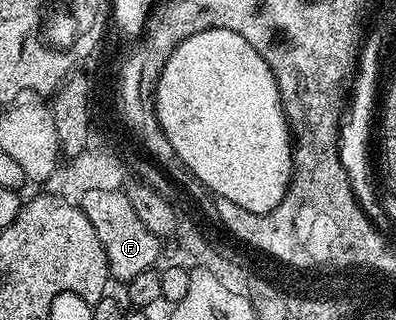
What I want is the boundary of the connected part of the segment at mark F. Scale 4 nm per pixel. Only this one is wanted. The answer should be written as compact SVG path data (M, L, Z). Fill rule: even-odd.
M93 189L84 192L80 199L80 205L84 216L96 228L96 236L100 236L100 244L104 244L104 252L108 256L108 268L111 279L120 280L125 284L137 276L140 272L148 272L159 265L158 253L162 246L158 238L146 227L147 219L137 214L128 200L128 196L120 191L108 191L107 189Z

